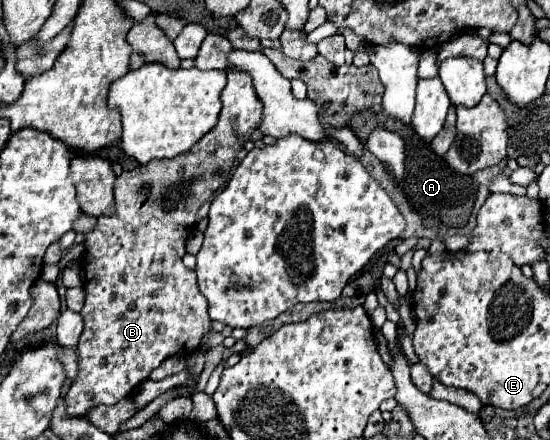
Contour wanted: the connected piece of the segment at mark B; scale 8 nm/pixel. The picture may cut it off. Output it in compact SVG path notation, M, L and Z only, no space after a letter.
M227 72L227 86L223 88L221 92L221 102L223 102L223 108L221 108L221 114L219 114L219 122L215 124L215 128L211 132L207 132L189 152L183 152L175 158L163 158L163 160L151 160L149 164L145 166L139 166L131 172L123 172L117 182L115 182L115 212L111 216L101 216L97 218L97 226L95 230L91 232L91 236L85 236L85 256L83 256L83 270L85 270L85 292L87 292L87 300L85 300L85 306L81 310L81 316L85 320L85 328L83 328L83 334L79 338L79 344L77 344L77 352L79 352L79 374L75 378L75 382L71 384L65 400L67 406L69 406L69 412L71 416L85 416L85 412L93 406L99 406L99 404L115 404L119 402L123 396L129 396L141 382L145 382L149 378L149 374L161 366L161 362L169 356L175 356L175 354L191 354L193 350L197 350L203 334L207 334L211 330L211 318L207 314L207 300L205 296L199 292L199 286L197 286L197 278L195 278L195 272L185 268L181 258L185 254L185 240L187 236L191 234L191 226L195 224L195 216L199 212L199 208L219 190L223 188L223 184L227 184L229 180L229 174L231 174L231 166L233 166L233 160L237 156L237 152L243 148L243 144L249 140L251 132L259 126L259 120L261 120L261 100L255 96L255 90L251 88L251 80L247 80L247 76L243 76L243 72Z

